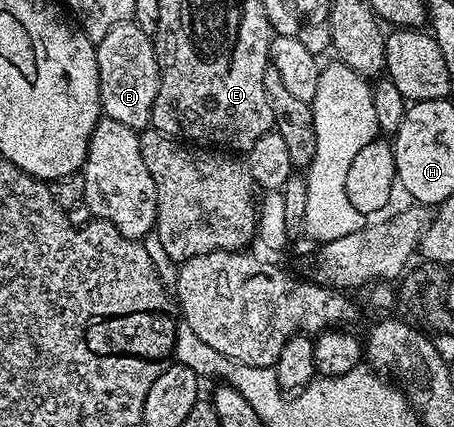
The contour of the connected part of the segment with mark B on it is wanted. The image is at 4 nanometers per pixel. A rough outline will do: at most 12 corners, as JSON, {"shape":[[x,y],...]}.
{"shape":[[132,21],[96,45],[103,116],[139,133],[162,84]]}

